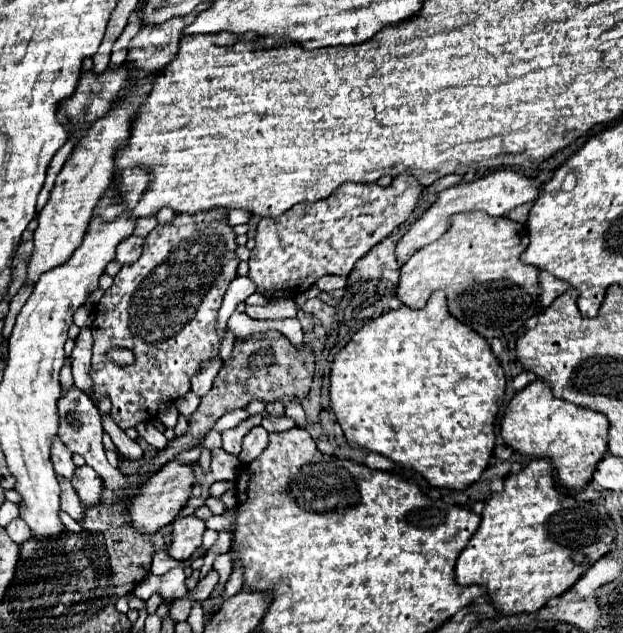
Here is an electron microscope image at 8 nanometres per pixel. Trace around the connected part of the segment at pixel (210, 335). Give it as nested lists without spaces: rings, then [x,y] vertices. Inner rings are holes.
[[[216,209],[216,213],[200,213],[196,217],[176,215],[172,223],[152,229],[144,239],[140,259],[122,265],[112,287],[104,291],[100,303],[94,307],[94,321],[90,325],[94,335],[94,355],[90,367],[90,377],[94,383],[92,397],[94,401],[100,401],[102,397],[112,401],[110,417],[120,429],[154,421],[162,405],[170,405],[190,391],[190,381],[200,371],[202,363],[218,355],[224,339],[224,331],[216,329],[218,309],[238,267],[238,257],[234,255],[236,235],[232,233],[230,225],[222,223],[226,215],[226,209]],[[110,347],[130,349],[136,355],[136,363],[126,367],[110,363],[106,357]]]

